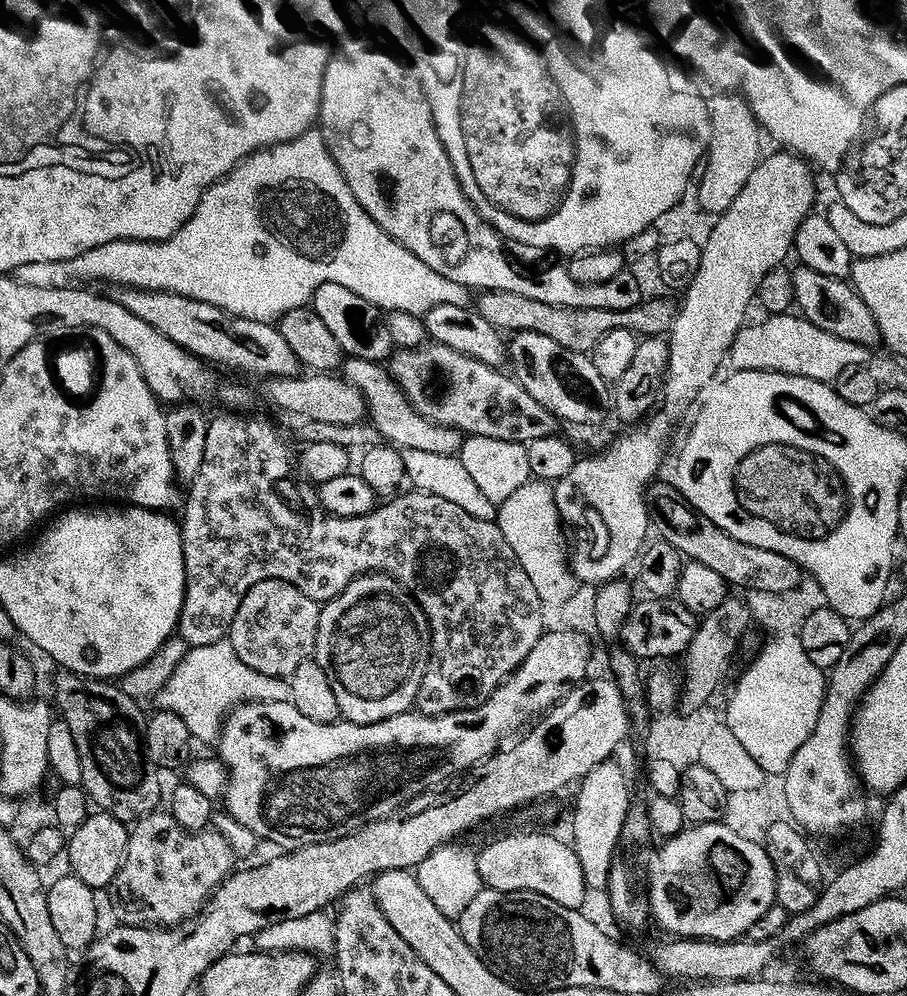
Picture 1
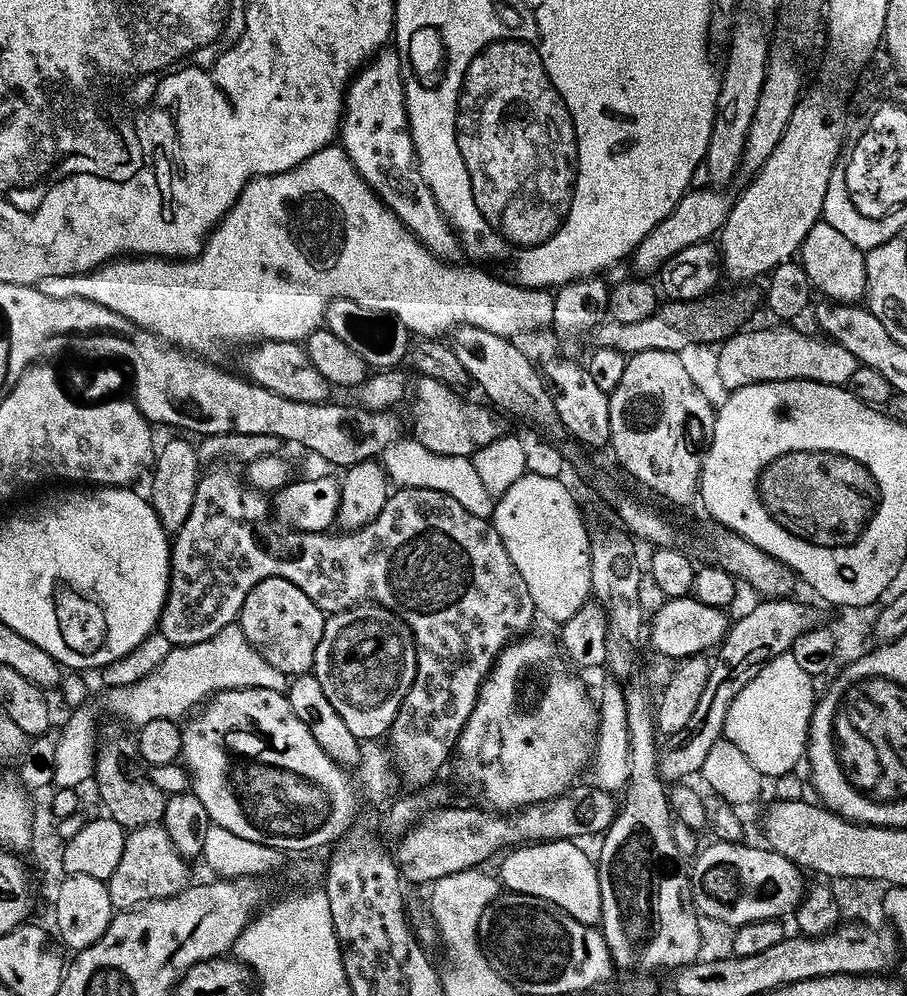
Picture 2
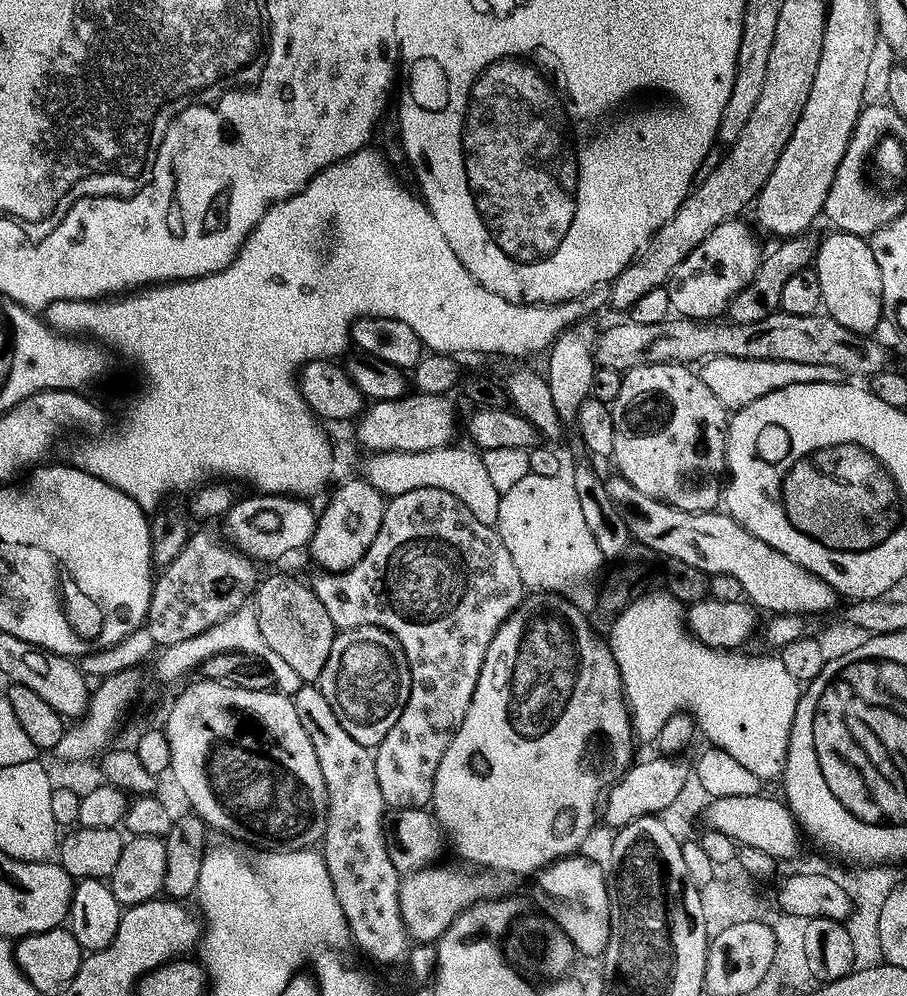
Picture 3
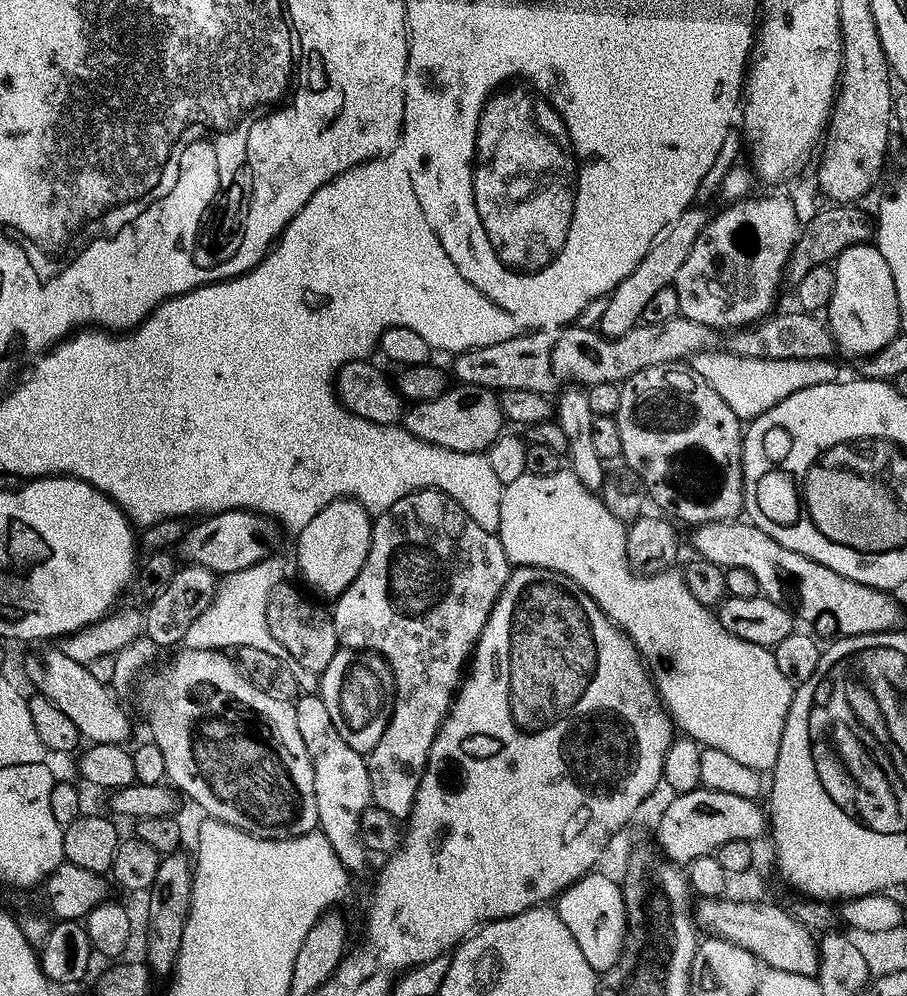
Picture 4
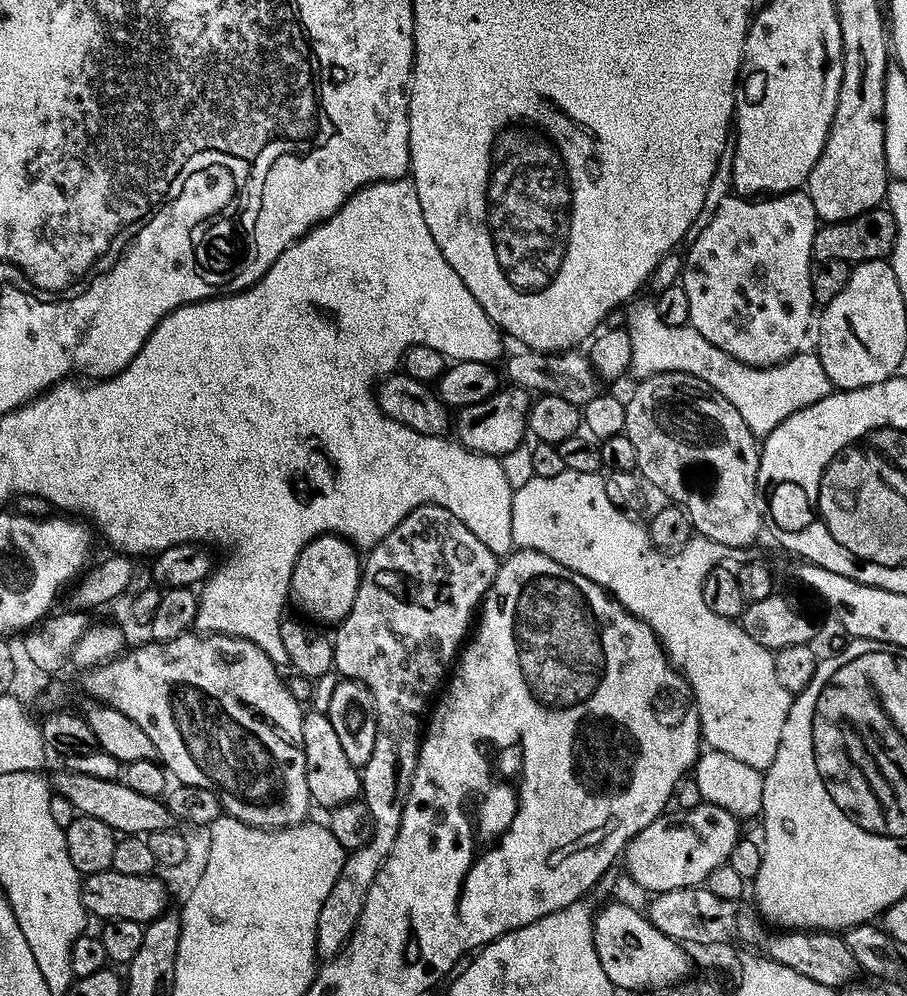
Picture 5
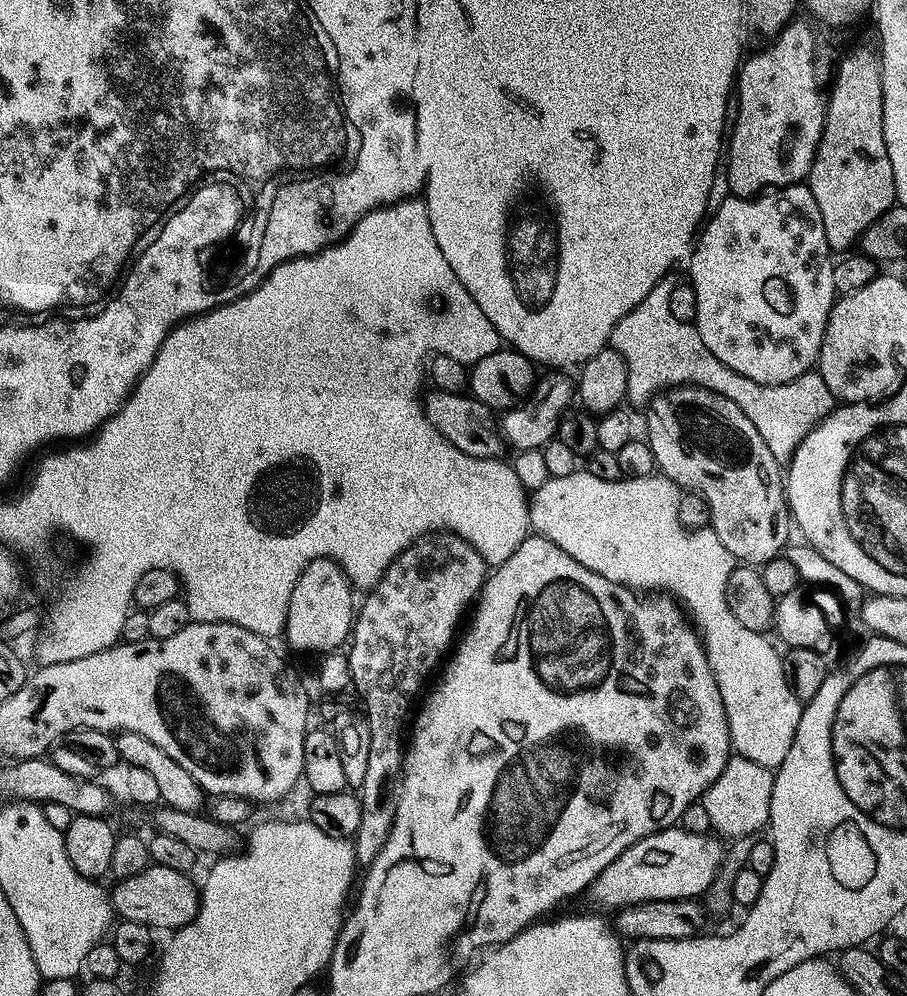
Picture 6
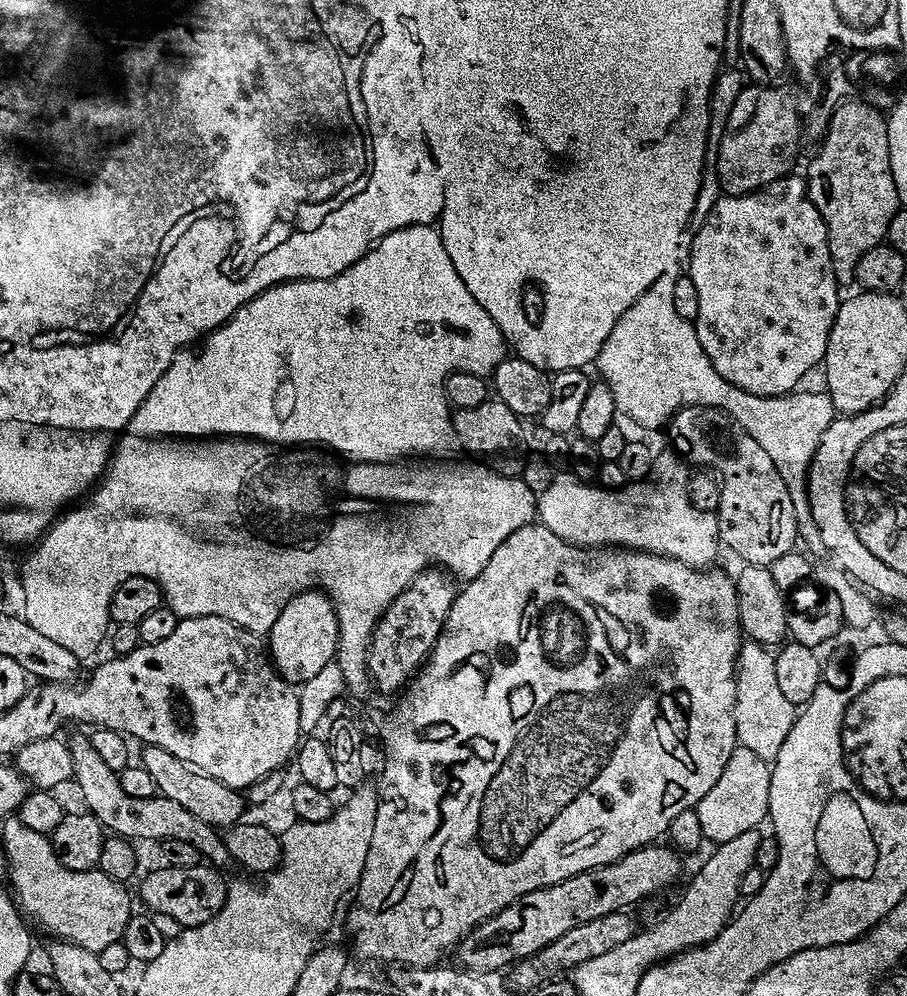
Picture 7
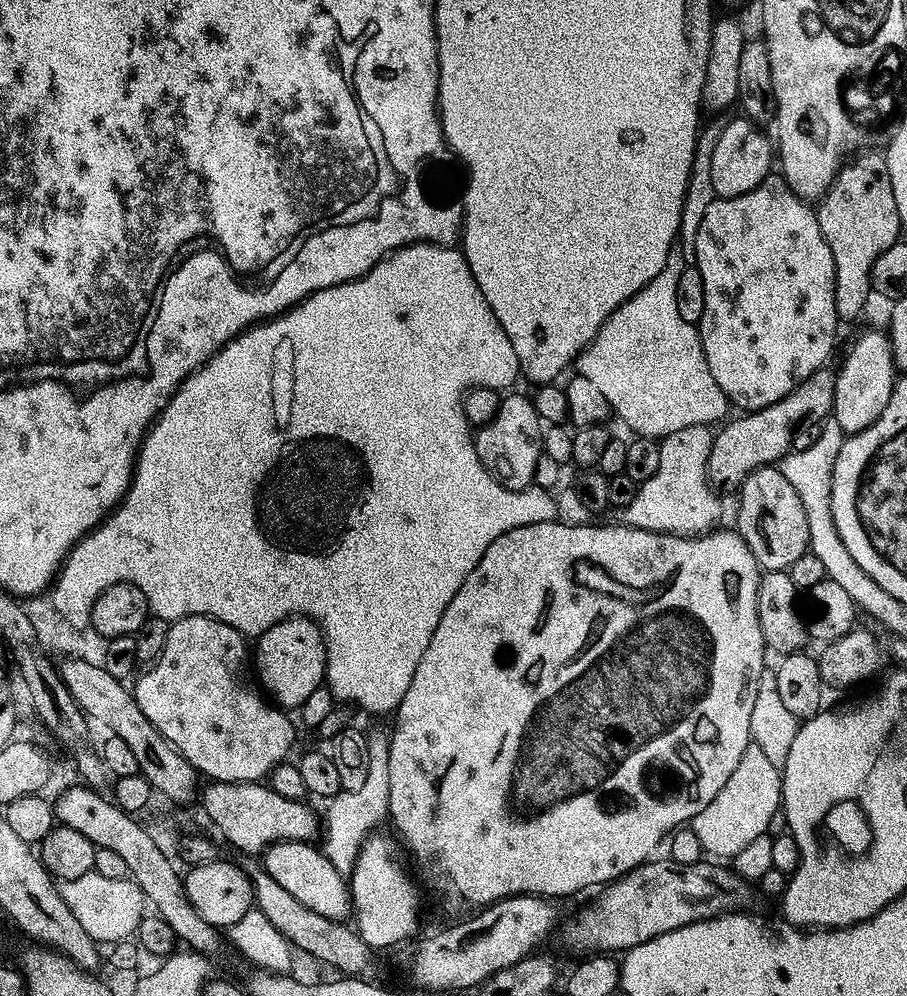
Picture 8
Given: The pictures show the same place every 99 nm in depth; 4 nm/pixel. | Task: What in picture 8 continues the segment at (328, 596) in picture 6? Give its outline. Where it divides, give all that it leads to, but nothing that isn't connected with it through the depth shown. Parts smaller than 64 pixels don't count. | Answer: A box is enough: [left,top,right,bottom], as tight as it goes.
[254,614,325,709]

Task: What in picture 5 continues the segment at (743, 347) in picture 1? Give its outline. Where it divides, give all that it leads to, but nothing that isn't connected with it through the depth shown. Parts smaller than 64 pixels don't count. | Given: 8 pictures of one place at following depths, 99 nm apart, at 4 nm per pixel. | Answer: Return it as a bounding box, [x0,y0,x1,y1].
[626,303,834,438]

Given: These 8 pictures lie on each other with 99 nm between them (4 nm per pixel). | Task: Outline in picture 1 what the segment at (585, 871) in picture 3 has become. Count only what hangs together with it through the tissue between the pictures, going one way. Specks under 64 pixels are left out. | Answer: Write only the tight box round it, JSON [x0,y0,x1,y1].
[476,830,586,909]

